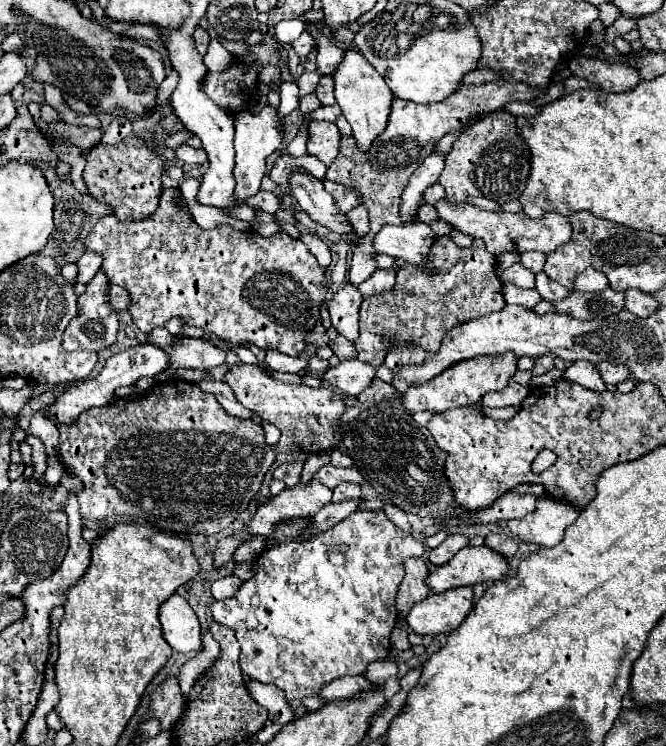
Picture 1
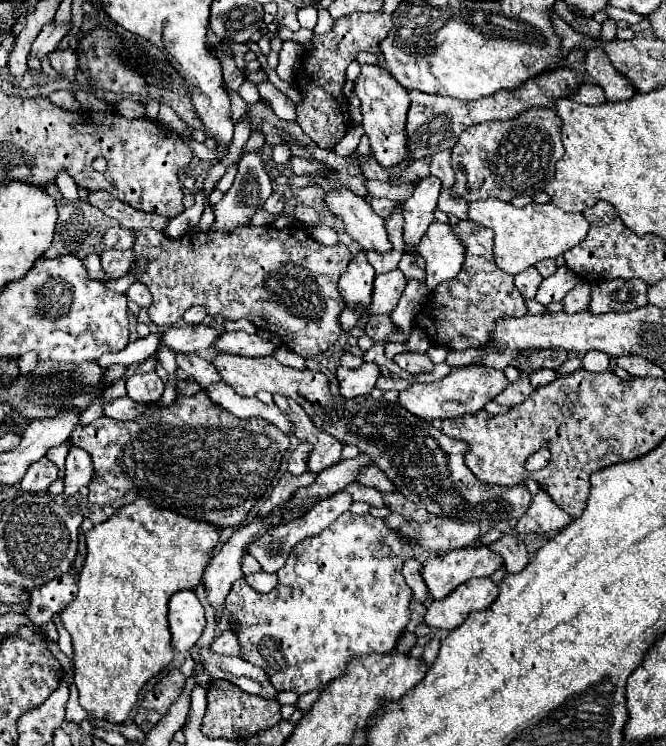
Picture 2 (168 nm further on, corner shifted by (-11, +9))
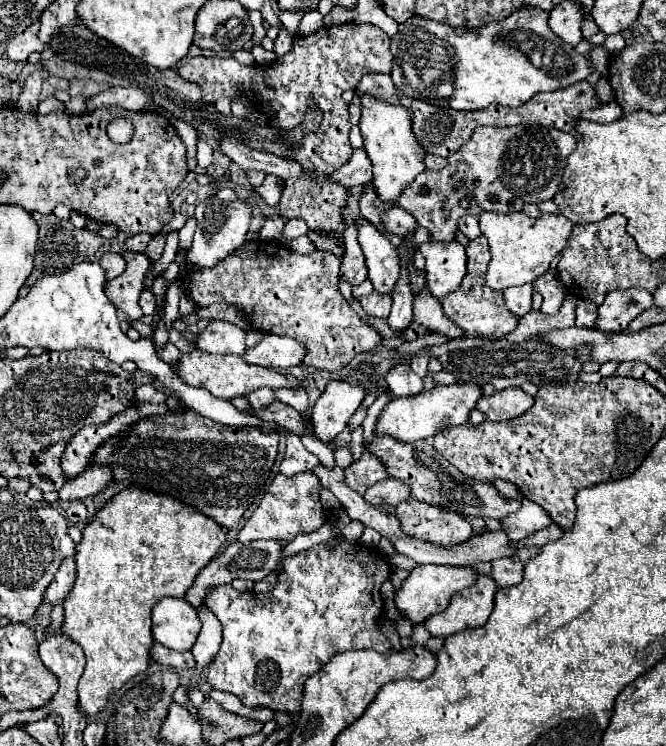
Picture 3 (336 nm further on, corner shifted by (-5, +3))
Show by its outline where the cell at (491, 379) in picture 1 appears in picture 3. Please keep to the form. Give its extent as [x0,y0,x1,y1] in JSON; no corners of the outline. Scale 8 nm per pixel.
[375,383,483,441]

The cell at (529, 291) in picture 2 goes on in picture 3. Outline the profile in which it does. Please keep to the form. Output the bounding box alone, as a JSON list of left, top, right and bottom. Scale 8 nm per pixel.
[503,283,533,317]

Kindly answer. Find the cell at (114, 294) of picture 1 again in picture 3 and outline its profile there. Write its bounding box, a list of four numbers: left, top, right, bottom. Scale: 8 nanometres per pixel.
[139,289,155,315]

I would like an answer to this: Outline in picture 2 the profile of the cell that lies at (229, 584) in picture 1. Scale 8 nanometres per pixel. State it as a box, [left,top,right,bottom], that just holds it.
[247,571,277,593]

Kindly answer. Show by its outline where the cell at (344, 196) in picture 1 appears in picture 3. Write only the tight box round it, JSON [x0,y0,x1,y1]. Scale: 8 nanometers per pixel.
[395,127,575,241]

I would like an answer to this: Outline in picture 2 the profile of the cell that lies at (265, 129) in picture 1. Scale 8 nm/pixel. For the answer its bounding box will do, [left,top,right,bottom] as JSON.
[211,151,273,233]

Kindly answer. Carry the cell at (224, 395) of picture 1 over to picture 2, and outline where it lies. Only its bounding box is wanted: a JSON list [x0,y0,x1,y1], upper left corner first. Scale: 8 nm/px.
[177,353,219,387]

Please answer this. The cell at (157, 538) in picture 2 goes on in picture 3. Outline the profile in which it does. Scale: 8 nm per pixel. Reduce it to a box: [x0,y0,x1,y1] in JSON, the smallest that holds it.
[61,489,225,717]

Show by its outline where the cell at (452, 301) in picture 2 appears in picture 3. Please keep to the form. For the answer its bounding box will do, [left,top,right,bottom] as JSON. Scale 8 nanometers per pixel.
[441,235,519,339]

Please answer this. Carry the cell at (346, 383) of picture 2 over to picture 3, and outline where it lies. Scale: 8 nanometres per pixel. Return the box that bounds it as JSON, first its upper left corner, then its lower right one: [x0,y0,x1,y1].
[311,381,365,443]

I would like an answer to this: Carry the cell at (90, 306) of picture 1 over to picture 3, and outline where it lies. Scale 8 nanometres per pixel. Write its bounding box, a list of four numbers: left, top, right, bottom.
[99,253,125,279]

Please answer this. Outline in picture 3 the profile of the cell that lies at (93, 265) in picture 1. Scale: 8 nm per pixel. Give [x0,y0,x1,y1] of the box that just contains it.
[121,233,151,253]

